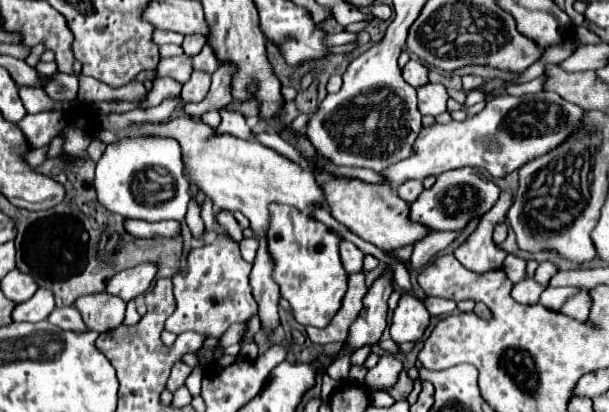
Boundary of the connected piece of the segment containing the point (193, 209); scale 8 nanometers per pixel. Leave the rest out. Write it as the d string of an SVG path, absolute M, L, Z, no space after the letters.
M191 200L188 204L187 213L185 215L185 223L190 228L194 239L199 239L204 232L204 224L200 217L201 206Z

